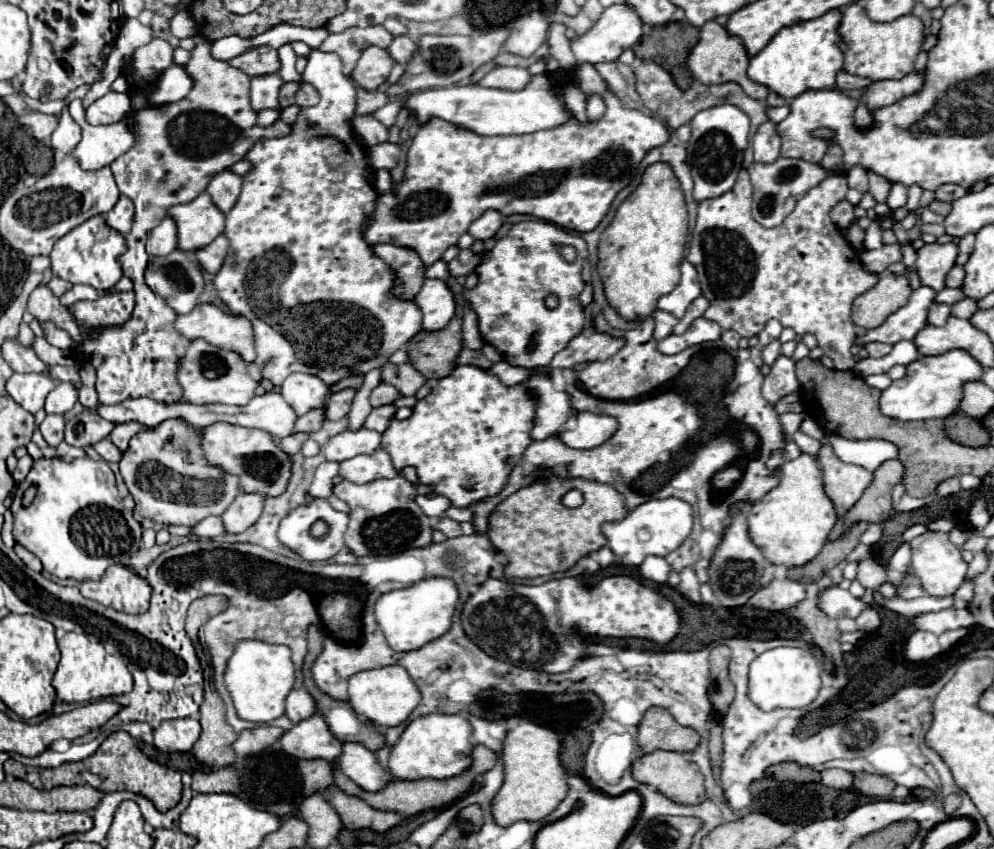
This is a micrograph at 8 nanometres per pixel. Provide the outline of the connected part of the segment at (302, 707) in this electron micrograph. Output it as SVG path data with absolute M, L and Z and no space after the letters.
M305 687L301 689L293 689L287 699L285 699L285 715L293 721L299 723L305 717L311 717L315 713L315 701L313 697L307 693Z

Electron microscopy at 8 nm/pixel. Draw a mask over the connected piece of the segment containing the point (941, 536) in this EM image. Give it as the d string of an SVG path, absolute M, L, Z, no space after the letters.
M927 531L911 541L911 567L917 579L921 581L923 591L933 597L953 595L963 583L965 573L967 573L967 563L961 559L959 547L955 547L949 541L947 533L933 533L933 531Z

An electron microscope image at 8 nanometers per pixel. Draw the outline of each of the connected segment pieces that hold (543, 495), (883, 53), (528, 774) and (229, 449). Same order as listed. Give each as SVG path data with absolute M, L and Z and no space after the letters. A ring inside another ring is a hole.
M555 479L555 481L535 481L531 485L525 485L523 489L515 491L511 497L507 497L503 503L499 503L489 519L489 529L487 535L491 539L491 545L495 547L495 551L499 551L501 555L505 555L507 563L505 563L505 577L507 579L535 579L535 577L545 577L545 575L553 575L553 573L565 573L571 567L575 567L575 563L583 557L587 557L593 551L599 551L601 547L607 545L605 535L601 531L601 525L605 521L621 521L627 515L625 509L625 501L621 497L621 493L617 493L611 485L601 483L601 491L597 491L593 487L591 491L591 481L587 479ZM571 489L579 489L583 493L583 503L575 509L565 507L561 503L561 497L571 491Z
M851 3L843 9L843 19L837 27L841 39L847 43L845 53L845 71L869 77L871 81L881 79L901 79L913 71L913 63L923 45L923 23L915 15L903 15L889 23L871 21L865 9L857 3Z
M511 717L507 721L507 737L503 741L503 767L505 781L491 801L491 813L497 825L507 827L515 821L539 821L547 817L567 795L567 773L561 767L558 734L541 725L533 725L523 717Z
M215 423L203 427L203 451L209 463L223 467L227 473L241 477L241 487L247 493L263 493L263 495L281 495L289 481L291 459L285 455L273 441L273 437L261 429L245 429L237 425Z

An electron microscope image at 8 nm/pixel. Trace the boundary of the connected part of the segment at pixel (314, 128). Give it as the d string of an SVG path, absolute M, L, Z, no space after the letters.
M313 49L309 53L309 63L303 71L303 81L311 83L319 95L321 101L313 107L305 107L299 111L297 121L291 125L289 135L285 137L275 137L275 139L259 139L253 149L247 153L247 161L251 163L251 171L247 175L243 175L243 187L241 187L241 195L235 203L235 207L227 213L227 225L225 225L225 237L229 239L229 255L221 267L221 271L215 275L215 287L219 297L227 303L229 311L233 315L243 315L253 323L253 331L255 331L255 351L257 351L257 359L255 365L259 367L261 375L265 379L269 379L273 385L281 385L291 373L311 373L317 375L321 381L325 381L327 385L335 385L341 379L347 379L353 369L359 369L363 363L369 361L369 365L375 359L375 369L383 367L389 357L397 351L403 349L405 343L421 331L421 321L423 321L423 313L417 307L417 303L413 299L399 299L393 295L393 287L397 283L397 275L395 271L383 261L379 259L373 249L371 243L367 243L365 239L365 231L369 227L369 219L375 215L375 203L379 197L379 191L373 187L371 183L371 175L373 175L373 167L371 167L371 157L369 157L369 147L365 147L363 143L359 143L359 139L355 137L351 119L355 117L355 87L353 81L349 77L343 75L341 71L341 59L335 53L323 53L319 49Z

